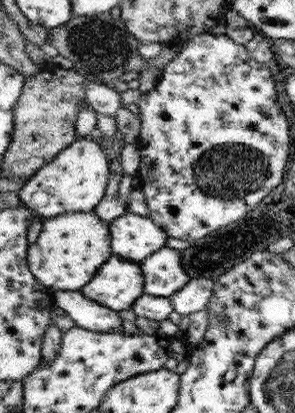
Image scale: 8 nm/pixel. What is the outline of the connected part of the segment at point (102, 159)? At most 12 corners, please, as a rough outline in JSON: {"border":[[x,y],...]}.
{"border":[[76,138],[26,180],[19,199],[42,221],[92,212],[108,159]]}

